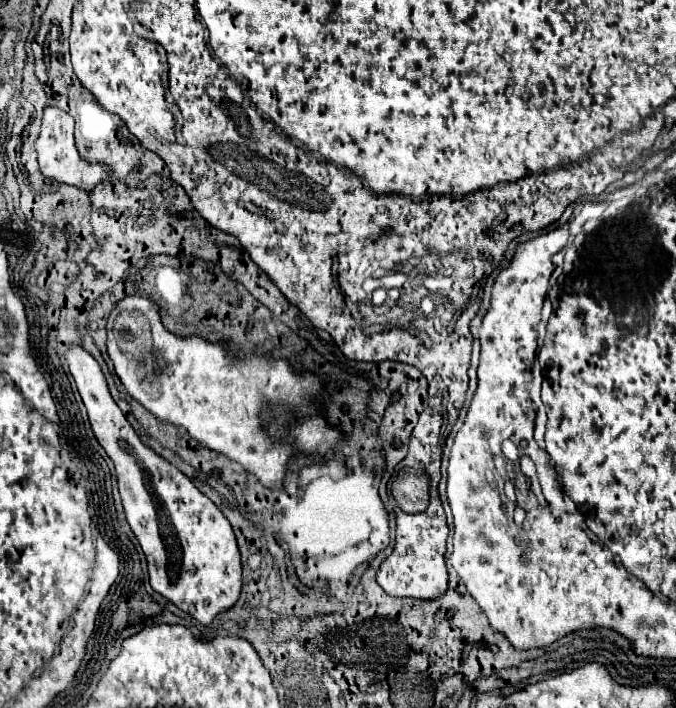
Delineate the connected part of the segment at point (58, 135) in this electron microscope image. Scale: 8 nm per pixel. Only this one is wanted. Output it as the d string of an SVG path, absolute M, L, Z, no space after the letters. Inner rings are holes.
M57 107L45 109L41 133L35 141L35 151L37 151L37 161L39 161L41 173L45 177L67 183L67 185L75 185L75 187L81 187L81 189L89 189L95 183L95 167L89 165L89 163L83 163L83 159L79 157L79 153L75 149L73 117L69 117L69 113L61 111Z

